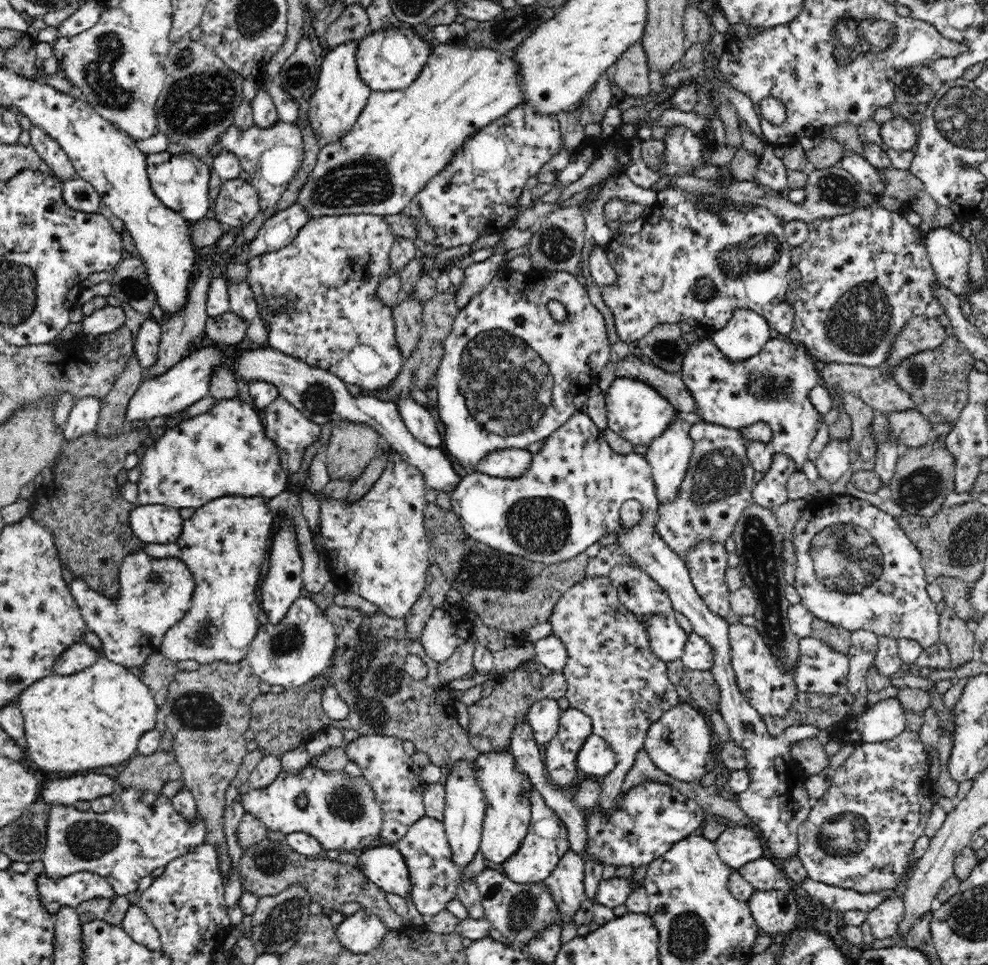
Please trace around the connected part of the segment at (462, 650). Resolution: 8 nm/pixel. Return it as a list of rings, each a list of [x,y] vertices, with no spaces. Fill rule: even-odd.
[[[468,640],[462,645],[458,645],[450,658],[439,664],[437,668],[439,678],[448,684],[453,680],[465,679],[473,675],[475,673],[473,669],[474,649],[475,645]]]

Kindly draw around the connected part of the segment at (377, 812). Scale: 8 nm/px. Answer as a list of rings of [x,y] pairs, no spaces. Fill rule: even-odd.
[[[314,762],[307,764],[302,772],[287,772],[281,770],[272,784],[266,788],[249,789],[243,795],[241,803],[245,811],[252,814],[262,822],[267,830],[282,832],[282,834],[292,834],[293,832],[305,832],[312,835],[322,843],[322,850],[350,851],[354,848],[366,849],[376,845],[379,832],[382,828],[383,812],[380,803],[376,800],[372,787],[363,776],[348,776],[342,772],[323,772],[321,768],[315,766]],[[306,793],[308,803],[305,807],[298,807],[296,798],[300,794]]]

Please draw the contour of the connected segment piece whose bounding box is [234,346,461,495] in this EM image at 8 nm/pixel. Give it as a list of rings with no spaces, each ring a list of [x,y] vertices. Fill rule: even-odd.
[[[266,346],[245,351],[239,355],[235,354],[234,375],[236,379],[242,379],[248,383],[258,380],[273,384],[278,389],[279,396],[298,408],[306,418],[316,424],[324,425],[327,422],[342,420],[367,424],[389,442],[395,455],[401,455],[409,466],[417,468],[424,475],[428,488],[450,495],[458,486],[461,476],[456,473],[454,465],[443,448],[430,448],[410,433],[400,416],[396,402],[383,402],[374,396],[365,396],[362,393],[359,396],[353,396],[338,375],[332,375],[318,367],[311,367],[306,361],[295,359],[282,351]]]

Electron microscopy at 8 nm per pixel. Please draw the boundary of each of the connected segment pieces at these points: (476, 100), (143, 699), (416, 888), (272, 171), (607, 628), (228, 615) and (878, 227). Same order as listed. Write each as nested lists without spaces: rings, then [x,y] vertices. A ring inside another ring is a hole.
[[[461,39],[440,43],[431,52],[426,66],[410,86],[402,90],[372,91],[354,127],[338,143],[324,145],[314,170],[304,184],[298,203],[310,218],[367,214],[401,214],[426,184],[452,161],[458,148],[480,128],[494,123],[522,104],[520,67],[513,52],[502,54],[492,48],[474,49],[460,45]]]
[[[101,656],[91,668],[72,676],[54,675],[30,684],[16,702],[24,716],[28,758],[48,772],[82,772],[100,766],[117,766],[132,758],[140,738],[156,726],[158,706],[150,687],[129,668]]]
[[[424,815],[394,846],[398,847],[406,859],[412,884],[410,901],[414,901],[418,912],[424,918],[429,918],[446,909],[446,904],[457,898],[461,870],[454,864],[443,821]]]
[[[280,118],[275,126],[268,129],[252,126],[246,131],[240,131],[236,125],[230,126],[207,159],[216,158],[220,152],[230,152],[239,159],[241,168],[250,174],[249,182],[258,190],[259,207],[266,213],[274,211],[276,202],[288,189],[305,156],[300,126],[280,121]]]
[[[602,576],[586,577],[582,582],[573,584],[570,589],[564,591],[563,596],[555,602],[550,618],[553,636],[558,637],[567,650],[567,664],[562,671],[567,681],[565,698],[570,707],[590,716],[593,734],[604,738],[615,752],[616,766],[604,777],[603,782],[600,782],[601,795],[598,806],[602,813],[612,812],[625,776],[634,766],[636,755],[643,749],[650,724],[654,724],[663,712],[682,702],[675,684],[668,677],[667,663],[654,655],[648,639],[647,624],[639,618],[640,616],[636,616],[622,605],[609,577]]]
[[[225,496],[210,500],[184,521],[176,542],[143,546],[143,551],[156,560],[181,560],[196,582],[189,612],[162,640],[159,652],[164,658],[174,662],[195,660],[200,665],[215,661],[237,664],[247,659],[247,648],[261,626],[258,621],[261,604],[256,590],[275,518],[267,500],[261,496]]]
[[[876,200],[850,214],[817,218],[807,225],[809,233],[801,245],[802,257],[797,264],[801,276],[799,299],[792,306],[794,324],[785,338],[806,346],[814,360],[880,367],[889,355],[894,337],[913,316],[938,317],[944,313],[935,297],[933,286],[937,276],[931,268],[924,233],[910,225],[906,217],[887,210]]]

